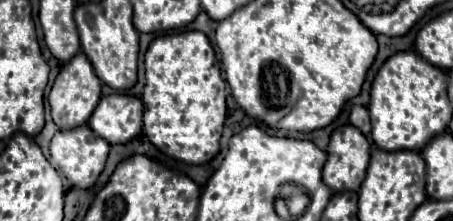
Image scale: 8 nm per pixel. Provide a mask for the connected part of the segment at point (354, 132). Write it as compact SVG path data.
M354 125L334 129L328 145L328 159L322 169L324 183L334 191L358 191L370 163L370 143Z

